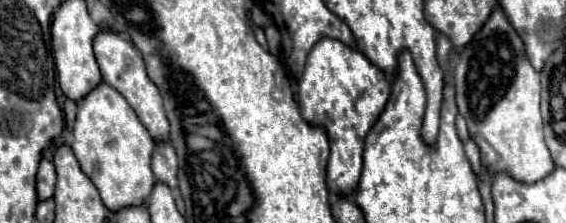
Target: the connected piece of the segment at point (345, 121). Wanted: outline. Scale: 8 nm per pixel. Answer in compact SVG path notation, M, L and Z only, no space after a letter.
M320 39L308 53L304 75L298 83L298 99L302 115L312 125L324 125L330 139L328 157L328 189L340 195L352 195L360 179L364 135L368 127L384 111L390 95L390 79L360 51L340 43L338 39Z

